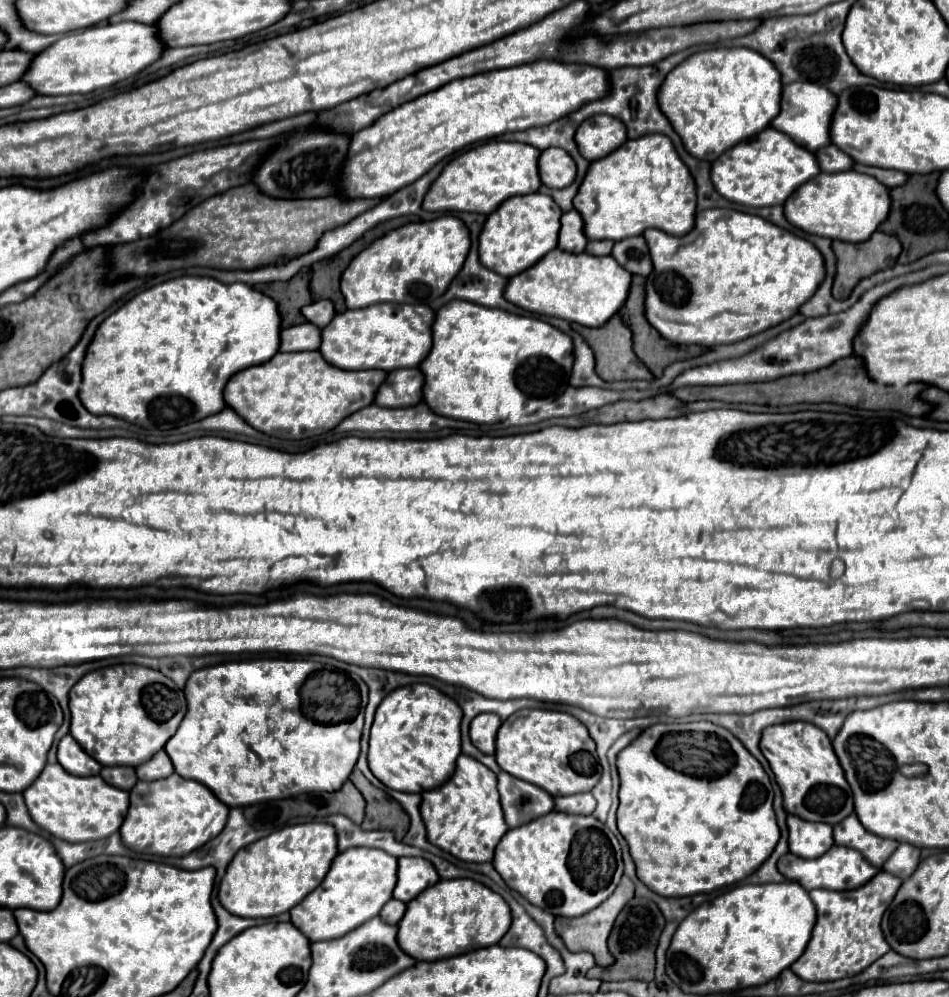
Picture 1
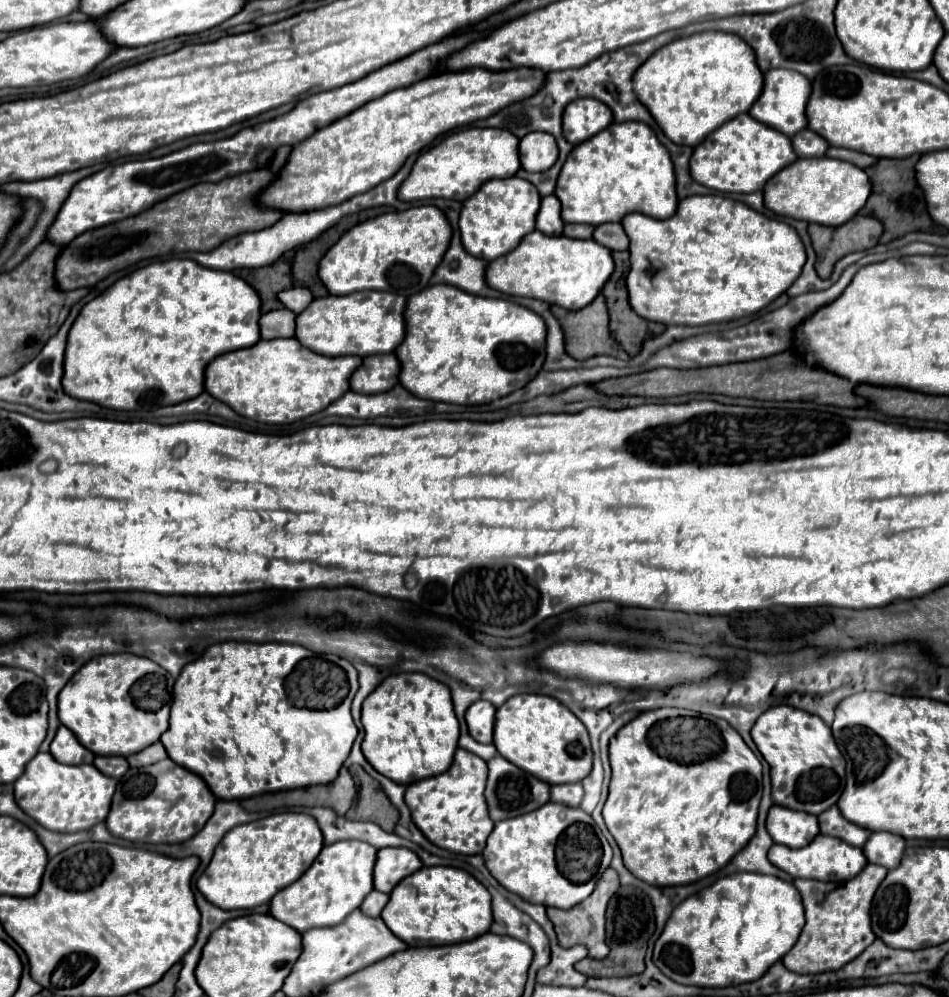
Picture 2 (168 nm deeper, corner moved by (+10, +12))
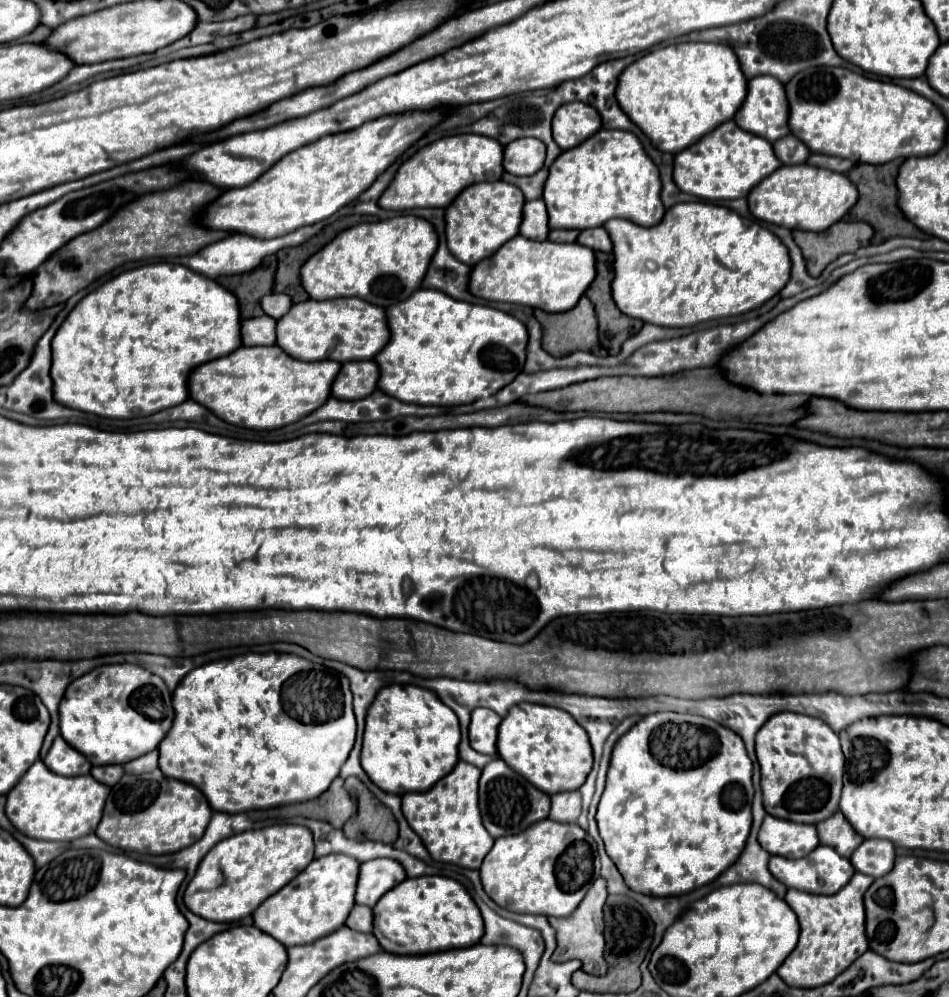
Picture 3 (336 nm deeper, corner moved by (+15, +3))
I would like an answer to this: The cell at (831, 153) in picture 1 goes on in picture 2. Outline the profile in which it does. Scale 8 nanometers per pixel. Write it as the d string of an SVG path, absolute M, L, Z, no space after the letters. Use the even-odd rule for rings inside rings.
M803 129L797 135L793 135L791 143L793 151L799 157L823 157L829 149L829 143L825 143L825 139L821 139L819 135L813 135L813 131L809 129Z

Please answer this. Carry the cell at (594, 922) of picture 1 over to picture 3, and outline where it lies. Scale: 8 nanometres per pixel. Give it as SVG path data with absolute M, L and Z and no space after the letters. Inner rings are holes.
M598 878L592 888L586 892L584 900L580 902L580 906L574 910L574 914L566 916L566 918L548 918L548 922L552 924L552 928L556 930L556 940L558 940L558 948L552 954L552 960L556 962L566 962L566 960L580 960L582 962L582 970L594 976L602 976L606 974L606 960L602 956L604 952L604 922L602 922L602 908L606 902L606 880Z

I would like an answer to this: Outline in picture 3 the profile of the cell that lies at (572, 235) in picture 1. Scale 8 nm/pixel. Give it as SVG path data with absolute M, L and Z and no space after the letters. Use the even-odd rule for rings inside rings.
M532 200L524 204L524 220L520 226L520 234L530 240L548 240L548 212L542 200Z

